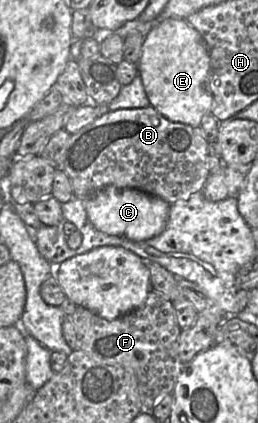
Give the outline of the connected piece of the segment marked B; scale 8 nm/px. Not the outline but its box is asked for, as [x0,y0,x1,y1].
[59,105,211,204]

